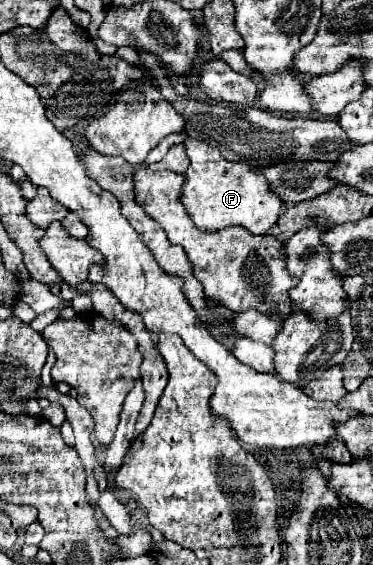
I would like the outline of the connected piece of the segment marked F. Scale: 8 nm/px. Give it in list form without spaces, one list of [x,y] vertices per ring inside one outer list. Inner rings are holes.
[[[185,140],[187,156],[191,164],[185,172],[185,184],[181,190],[181,204],[199,230],[217,232],[229,226],[243,226],[251,234],[265,234],[281,212],[281,200],[269,190],[263,174],[251,170],[243,162],[229,162],[223,154],[199,140]]]

